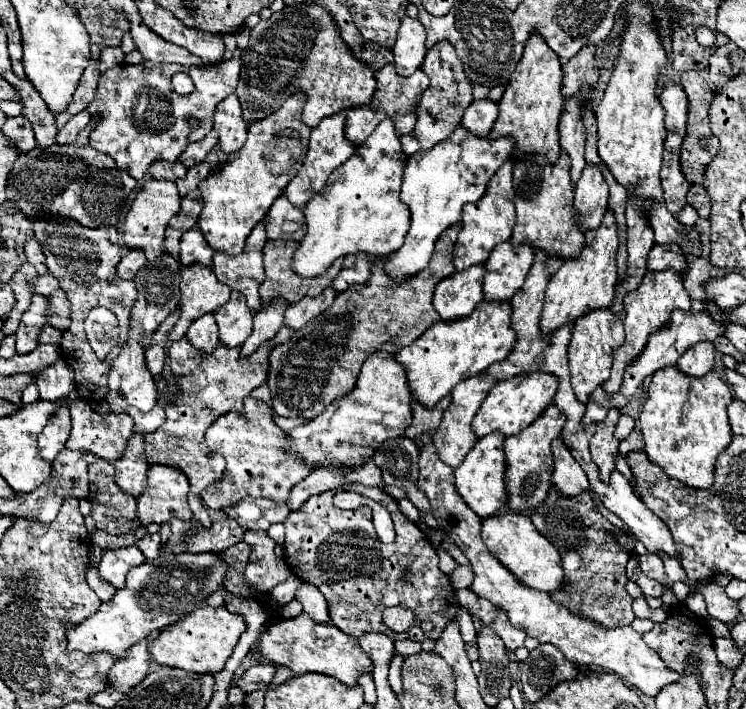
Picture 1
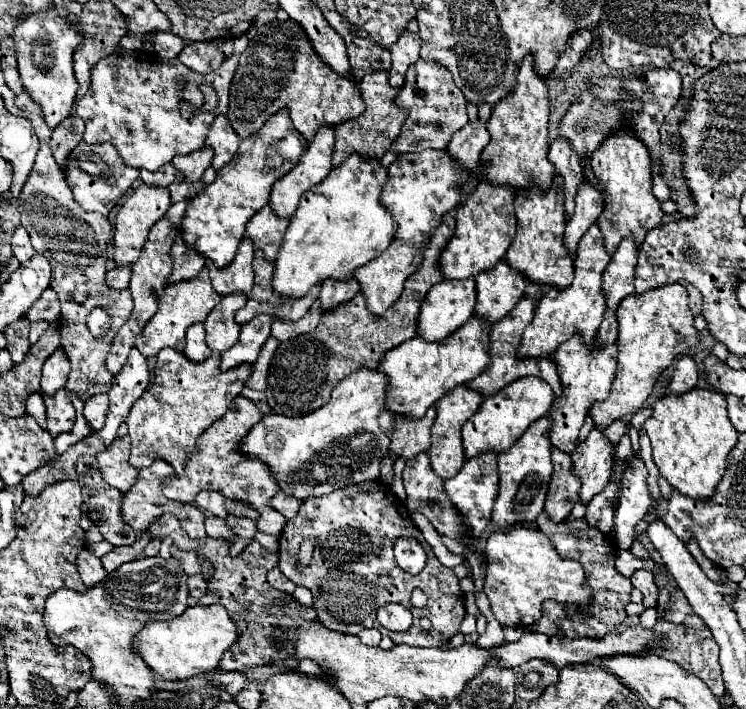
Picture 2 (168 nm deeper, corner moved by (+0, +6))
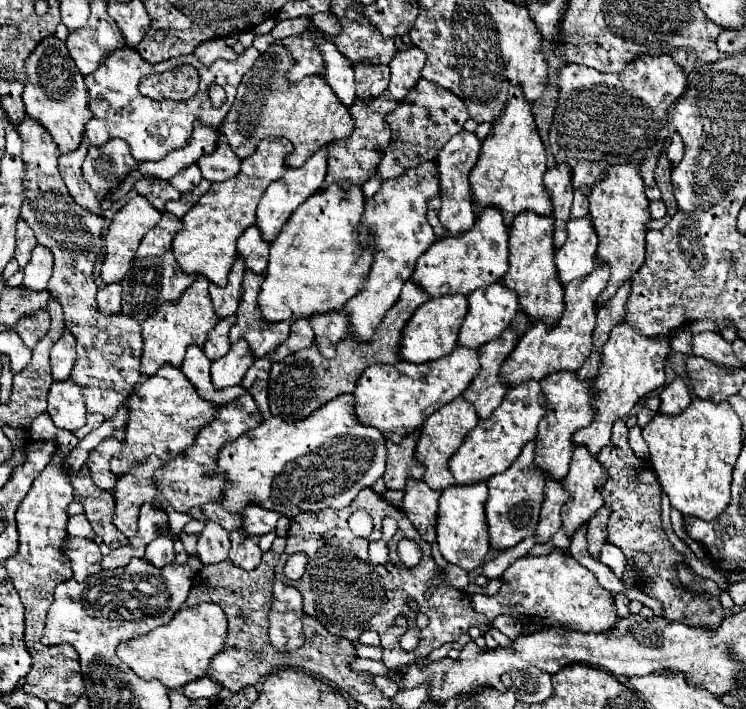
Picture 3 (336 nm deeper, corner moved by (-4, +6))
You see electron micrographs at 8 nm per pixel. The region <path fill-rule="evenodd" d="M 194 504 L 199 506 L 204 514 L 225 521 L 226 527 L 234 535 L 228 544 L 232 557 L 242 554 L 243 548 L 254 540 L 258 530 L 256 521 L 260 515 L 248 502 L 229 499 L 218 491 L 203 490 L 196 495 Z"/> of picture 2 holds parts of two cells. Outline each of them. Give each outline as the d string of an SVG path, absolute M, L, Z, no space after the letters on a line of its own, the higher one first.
M203 490L196 495L194 504L203 510L204 514L225 520L227 515L259 520L259 513L248 502L240 502L219 494L218 491Z
M233 514L227 515L224 521L234 535L228 544L229 553L232 557L236 557L242 554L243 548L254 540L258 530L257 523L253 519L236 517Z

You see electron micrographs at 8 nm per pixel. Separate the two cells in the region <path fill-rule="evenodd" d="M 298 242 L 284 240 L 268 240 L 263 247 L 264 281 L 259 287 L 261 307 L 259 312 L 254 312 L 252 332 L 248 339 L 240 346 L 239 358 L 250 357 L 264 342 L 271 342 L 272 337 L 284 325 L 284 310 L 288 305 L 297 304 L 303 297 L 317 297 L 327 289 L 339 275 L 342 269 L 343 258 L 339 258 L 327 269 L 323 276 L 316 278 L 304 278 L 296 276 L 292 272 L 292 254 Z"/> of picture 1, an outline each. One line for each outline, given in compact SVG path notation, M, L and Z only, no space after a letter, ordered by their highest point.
M268 240L263 247L263 264L264 264L264 281L259 287L259 297L261 301L260 310L265 310L271 300L282 299L288 305L297 304L303 297L317 297L321 292L327 289L339 275L342 269L343 258L339 258L327 269L323 276L316 278L304 278L296 276L292 272L292 254L295 251L298 242L290 242L284 240Z
M282 299L271 300L271 304L259 312L254 312L252 332L240 346L239 358L250 357L264 342L271 342L272 337L284 325L284 310L288 304Z

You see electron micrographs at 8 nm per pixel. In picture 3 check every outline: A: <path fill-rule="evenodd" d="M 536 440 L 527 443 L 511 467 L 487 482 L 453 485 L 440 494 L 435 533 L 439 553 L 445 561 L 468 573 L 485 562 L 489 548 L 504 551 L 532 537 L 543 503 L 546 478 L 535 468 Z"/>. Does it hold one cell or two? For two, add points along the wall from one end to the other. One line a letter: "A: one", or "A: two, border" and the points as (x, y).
A: two, border (486, 482), (488, 495), (484, 503), (484, 517), (488, 544), (490, 546)

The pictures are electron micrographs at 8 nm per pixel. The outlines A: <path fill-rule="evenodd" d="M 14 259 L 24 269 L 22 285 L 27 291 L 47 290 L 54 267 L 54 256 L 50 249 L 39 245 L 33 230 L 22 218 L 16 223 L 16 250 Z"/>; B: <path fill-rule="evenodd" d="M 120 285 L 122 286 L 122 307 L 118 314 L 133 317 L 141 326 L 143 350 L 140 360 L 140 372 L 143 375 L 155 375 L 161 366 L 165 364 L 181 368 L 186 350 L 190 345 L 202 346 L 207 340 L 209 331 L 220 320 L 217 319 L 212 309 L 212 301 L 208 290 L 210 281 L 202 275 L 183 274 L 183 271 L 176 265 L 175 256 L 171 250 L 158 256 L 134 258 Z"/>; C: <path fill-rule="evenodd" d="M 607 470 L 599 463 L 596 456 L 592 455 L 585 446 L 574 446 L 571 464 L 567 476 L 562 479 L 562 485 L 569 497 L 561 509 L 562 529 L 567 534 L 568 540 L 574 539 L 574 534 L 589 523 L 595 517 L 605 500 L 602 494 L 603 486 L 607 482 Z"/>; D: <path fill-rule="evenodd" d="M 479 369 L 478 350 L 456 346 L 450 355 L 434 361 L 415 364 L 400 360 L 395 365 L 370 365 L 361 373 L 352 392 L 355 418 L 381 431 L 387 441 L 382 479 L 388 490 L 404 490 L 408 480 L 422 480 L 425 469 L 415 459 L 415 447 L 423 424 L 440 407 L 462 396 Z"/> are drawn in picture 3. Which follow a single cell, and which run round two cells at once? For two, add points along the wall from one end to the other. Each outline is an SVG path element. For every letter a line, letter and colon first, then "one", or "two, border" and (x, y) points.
A: two, border (38, 244), (31, 251), (24, 268)
B: two, border (196, 276), (175, 302), (163, 303), (140, 324)
C: one
D: two, border (419, 430), (411, 432), (398, 443), (387, 441)

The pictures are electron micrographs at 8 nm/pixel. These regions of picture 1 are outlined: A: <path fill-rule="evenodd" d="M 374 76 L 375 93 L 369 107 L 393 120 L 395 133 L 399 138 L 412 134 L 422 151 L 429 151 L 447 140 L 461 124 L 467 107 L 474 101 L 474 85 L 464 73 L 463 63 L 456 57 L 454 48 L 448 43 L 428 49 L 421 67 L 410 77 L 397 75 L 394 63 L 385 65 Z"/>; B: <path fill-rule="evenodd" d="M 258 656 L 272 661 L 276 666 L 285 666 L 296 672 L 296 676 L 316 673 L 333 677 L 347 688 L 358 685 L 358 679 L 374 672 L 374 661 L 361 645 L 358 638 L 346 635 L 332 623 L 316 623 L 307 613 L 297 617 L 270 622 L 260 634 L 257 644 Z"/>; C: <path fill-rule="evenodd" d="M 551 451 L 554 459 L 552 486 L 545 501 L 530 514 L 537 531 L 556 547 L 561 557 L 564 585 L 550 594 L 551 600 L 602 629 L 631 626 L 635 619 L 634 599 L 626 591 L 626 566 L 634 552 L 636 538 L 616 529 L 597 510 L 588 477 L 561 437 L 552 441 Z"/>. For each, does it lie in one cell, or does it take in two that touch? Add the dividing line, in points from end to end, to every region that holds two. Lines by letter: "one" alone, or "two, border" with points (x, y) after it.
A: two, border (420, 68), (429, 82), (416, 105), (416, 120), (412, 133)
B: one
C: two, border (553, 485), (554, 491), (560, 496), (576, 496), (583, 491), (589, 490)

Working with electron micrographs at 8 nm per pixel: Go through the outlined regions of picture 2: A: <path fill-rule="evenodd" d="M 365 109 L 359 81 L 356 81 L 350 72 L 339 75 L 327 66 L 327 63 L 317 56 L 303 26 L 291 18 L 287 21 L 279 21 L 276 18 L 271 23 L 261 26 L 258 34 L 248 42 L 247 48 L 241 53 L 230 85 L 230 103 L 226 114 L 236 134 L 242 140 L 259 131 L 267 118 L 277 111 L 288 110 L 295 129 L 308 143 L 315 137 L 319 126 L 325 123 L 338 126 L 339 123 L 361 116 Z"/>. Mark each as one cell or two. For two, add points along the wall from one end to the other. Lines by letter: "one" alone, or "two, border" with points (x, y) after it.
A: one

